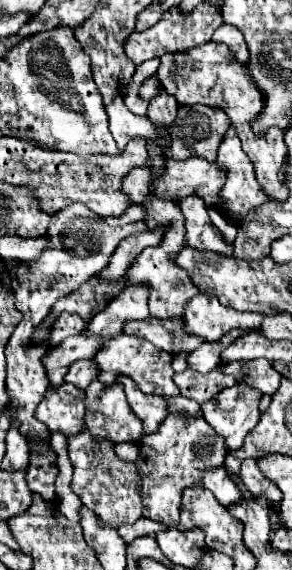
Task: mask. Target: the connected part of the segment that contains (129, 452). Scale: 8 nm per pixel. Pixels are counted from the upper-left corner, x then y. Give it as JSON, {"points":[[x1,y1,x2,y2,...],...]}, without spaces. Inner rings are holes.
{"points":[[122,443,122,445,116,445,116,455,126,461,126,463,134,463,136,457,138,457,138,447,136,443]]}

